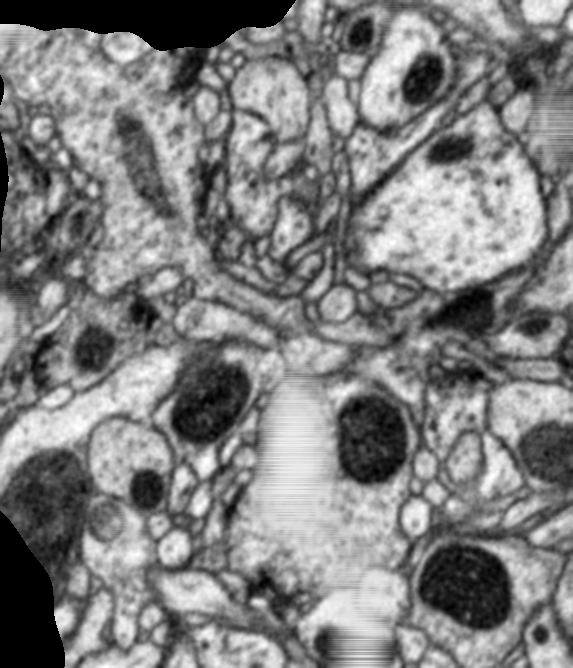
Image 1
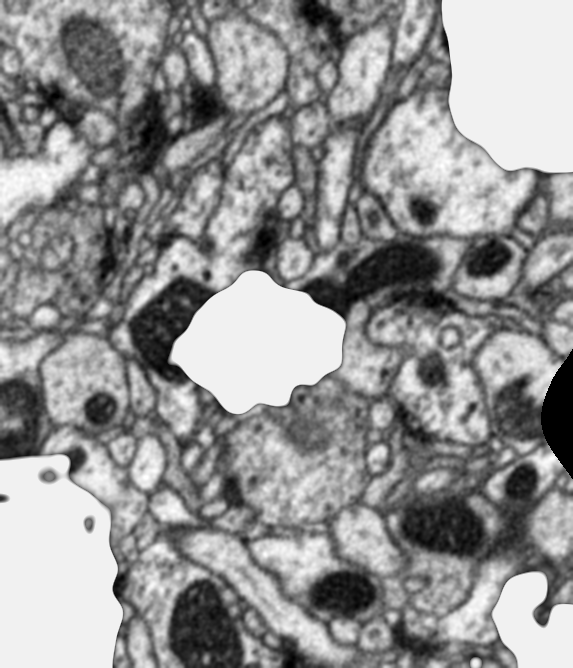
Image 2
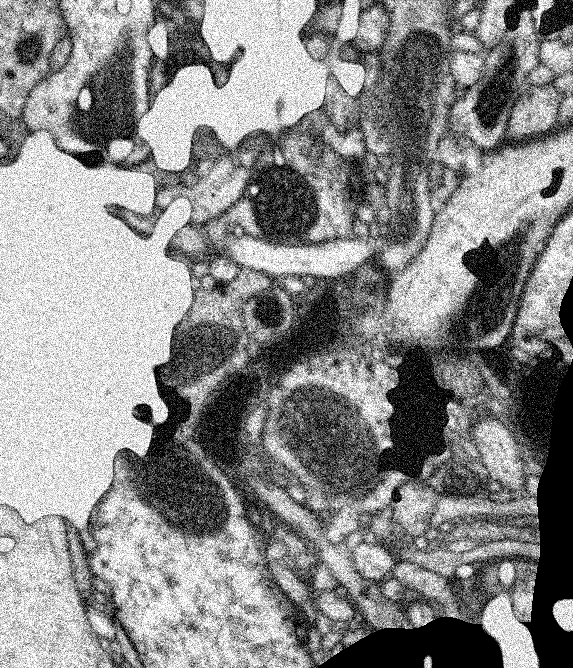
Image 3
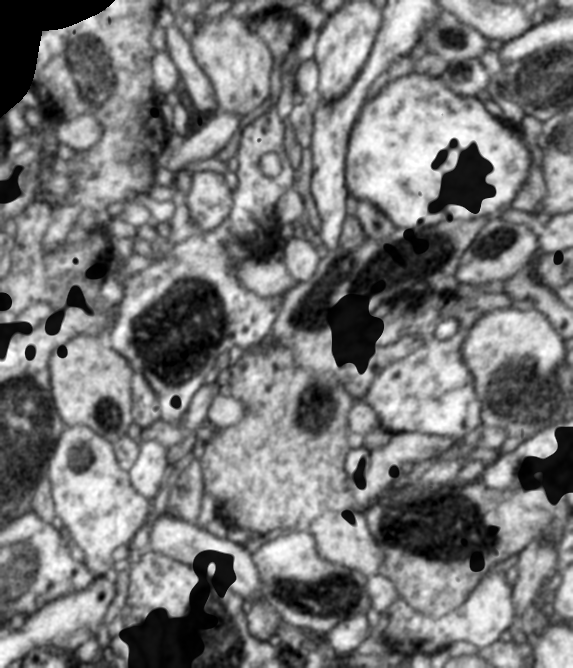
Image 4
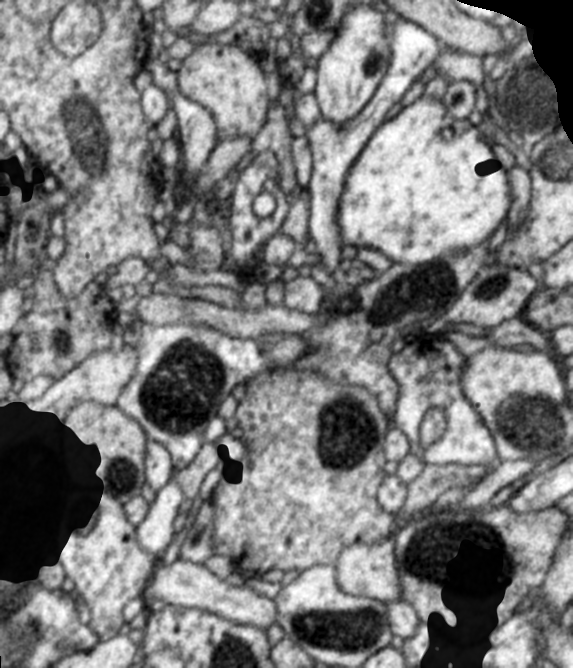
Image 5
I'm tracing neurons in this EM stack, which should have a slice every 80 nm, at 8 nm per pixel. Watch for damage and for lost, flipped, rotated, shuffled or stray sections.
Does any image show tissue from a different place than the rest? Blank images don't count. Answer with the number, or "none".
3

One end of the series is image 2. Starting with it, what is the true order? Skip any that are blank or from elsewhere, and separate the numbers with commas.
2, 4, 5, 1

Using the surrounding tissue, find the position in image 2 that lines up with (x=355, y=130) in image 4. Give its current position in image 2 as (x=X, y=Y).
(x=367, y=134)

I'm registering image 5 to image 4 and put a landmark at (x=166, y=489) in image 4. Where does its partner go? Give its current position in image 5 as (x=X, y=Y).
(x=184, y=536)

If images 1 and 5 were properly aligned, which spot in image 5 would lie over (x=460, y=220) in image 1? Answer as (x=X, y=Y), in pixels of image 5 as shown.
(x=418, y=194)

